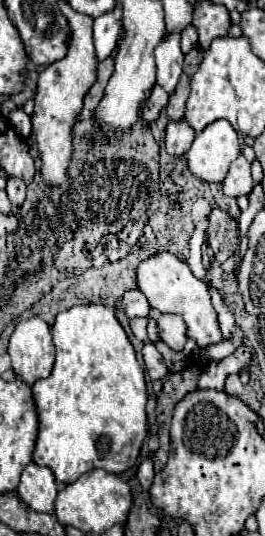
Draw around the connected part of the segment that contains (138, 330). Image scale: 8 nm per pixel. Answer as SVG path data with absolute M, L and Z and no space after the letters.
M132 318L130 320L130 328L132 328L132 334L138 338L138 340L146 340L146 324L148 320L146 318Z

